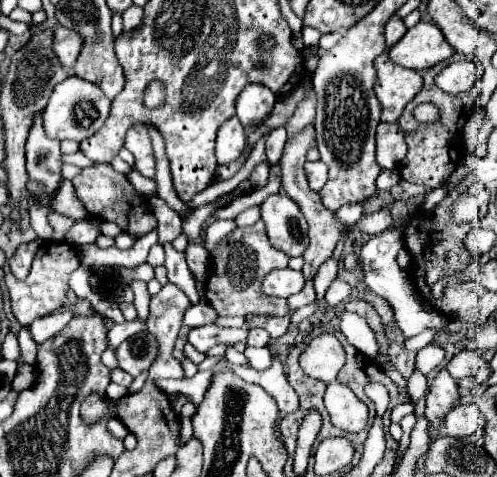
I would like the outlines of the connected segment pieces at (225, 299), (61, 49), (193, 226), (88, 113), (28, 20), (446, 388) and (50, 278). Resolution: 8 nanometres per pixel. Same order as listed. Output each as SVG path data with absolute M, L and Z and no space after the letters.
M255 222L249 232L245 228L235 230L211 252L213 274L207 280L207 300L219 316L235 314L257 314L257 316L287 316L291 310L287 306L273 306L273 298L265 296L261 290L263 278L277 268L287 268L289 256L271 246L263 222Z
M63 26L55 28L53 50L65 68L73 68L73 64L77 62L77 58L81 54L81 48L83 48L83 36L81 34L77 34L71 28L63 28Z
M205 204L205 206L199 206L197 210L193 210L193 214L183 220L183 232L189 236L189 242L199 236L203 222L207 220L207 216L209 216L213 210L215 210L213 204Z
M69 76L67 80L63 80L61 84L55 86L49 104L43 110L43 130L47 132L49 138L57 138L57 140L75 140L81 142L89 136L93 136L103 122L109 116L109 100L107 96L99 90L99 86L81 80L77 76Z
M16 7L8 16L11 20L17 21L17 22L24 22L28 25L29 29L32 29L36 26L37 24L34 24L32 22L32 15L31 13L25 11L24 9L20 7Z
M443 368L435 380L431 382L429 390L427 390L427 408L425 408L425 418L429 420L429 440L437 440L439 438L439 426L441 420L445 418L445 414L455 408L461 400L459 396L459 386L457 380L451 378L451 374Z
M43 242L41 250L37 252L37 256L33 260L31 272L25 280L17 280L11 272L5 274L5 284L7 284L9 294L11 294L11 308L13 308L15 318L21 322L21 326L31 324L35 318L47 316L65 304L65 292L69 286L69 276L79 266L79 256L75 253L72 245L68 244L68 246L69 248L61 252L61 243Z

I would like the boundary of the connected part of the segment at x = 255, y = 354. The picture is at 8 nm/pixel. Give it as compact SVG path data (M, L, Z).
M247 346L243 354L249 358L249 362L251 362L251 366L253 366L255 370L265 370L265 368L269 368L269 364L271 364L269 348L255 348L255 346Z

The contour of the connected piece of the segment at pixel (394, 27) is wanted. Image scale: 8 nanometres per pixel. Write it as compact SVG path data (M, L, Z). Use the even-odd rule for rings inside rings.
M391 16L391 20L387 22L387 26L385 26L385 44L387 44L387 50L391 48L391 46L395 46L401 38L403 38L403 34L405 34L405 24L403 24L403 20L399 20L397 16Z

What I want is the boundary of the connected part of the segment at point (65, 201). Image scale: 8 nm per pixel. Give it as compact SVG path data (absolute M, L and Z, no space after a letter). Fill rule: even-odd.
M63 180L63 188L59 188L61 194L55 194L55 198L51 198L51 202L55 204L55 210L59 210L61 214L73 218L75 222L81 222L85 218L89 218L89 212L85 210L83 204L79 204L73 184L69 180Z

